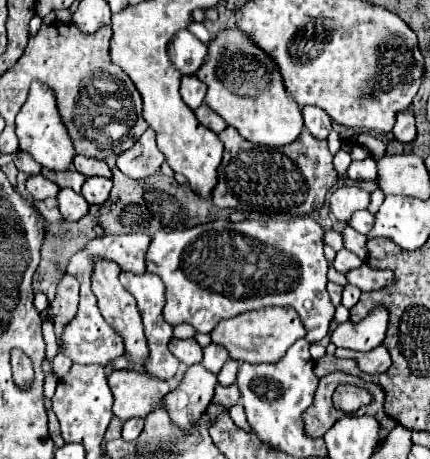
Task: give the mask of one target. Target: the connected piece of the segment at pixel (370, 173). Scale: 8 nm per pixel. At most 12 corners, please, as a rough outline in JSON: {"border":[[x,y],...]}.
{"border":[[373,158],[351,162],[347,176],[353,182],[377,184]]}

